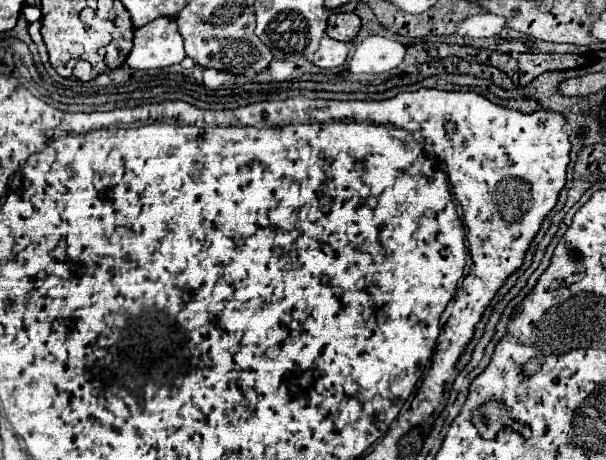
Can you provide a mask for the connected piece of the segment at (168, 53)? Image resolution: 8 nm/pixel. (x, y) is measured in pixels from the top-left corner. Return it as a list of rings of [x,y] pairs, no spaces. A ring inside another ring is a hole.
[[[156,18],[134,32],[134,46],[126,64],[134,70],[154,70],[180,64],[186,58],[176,18]]]

